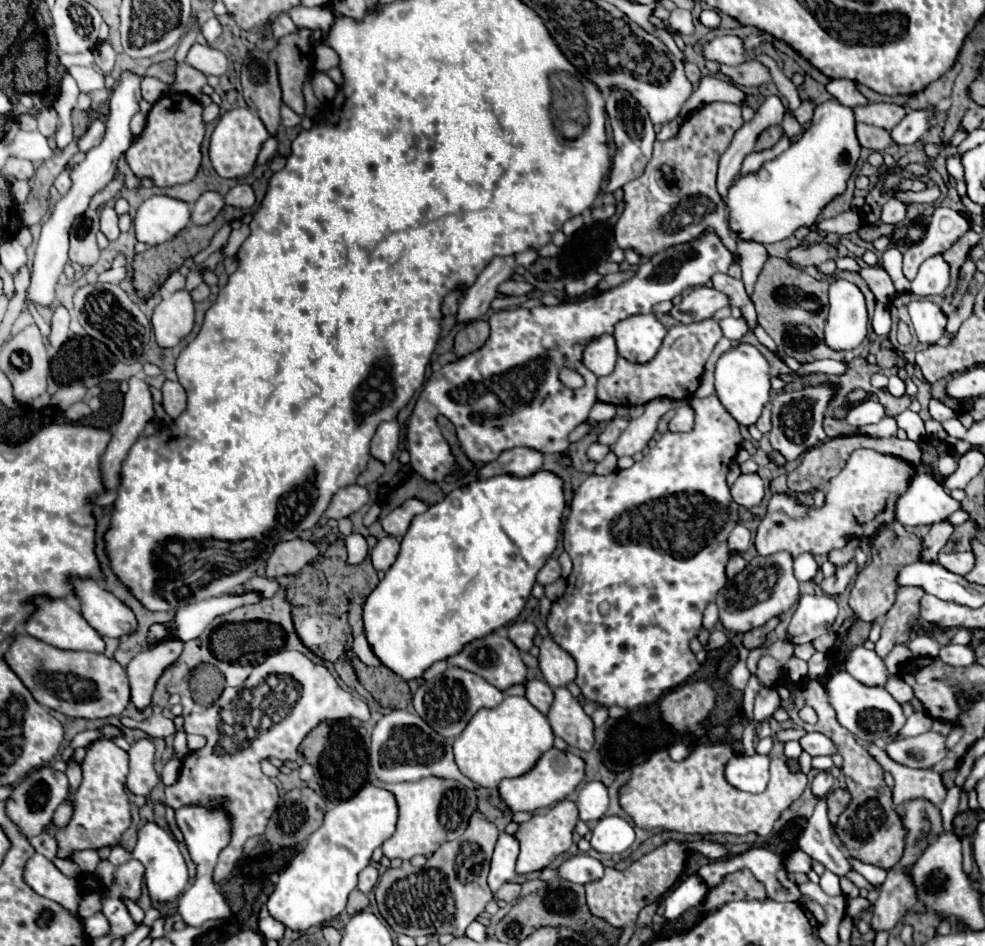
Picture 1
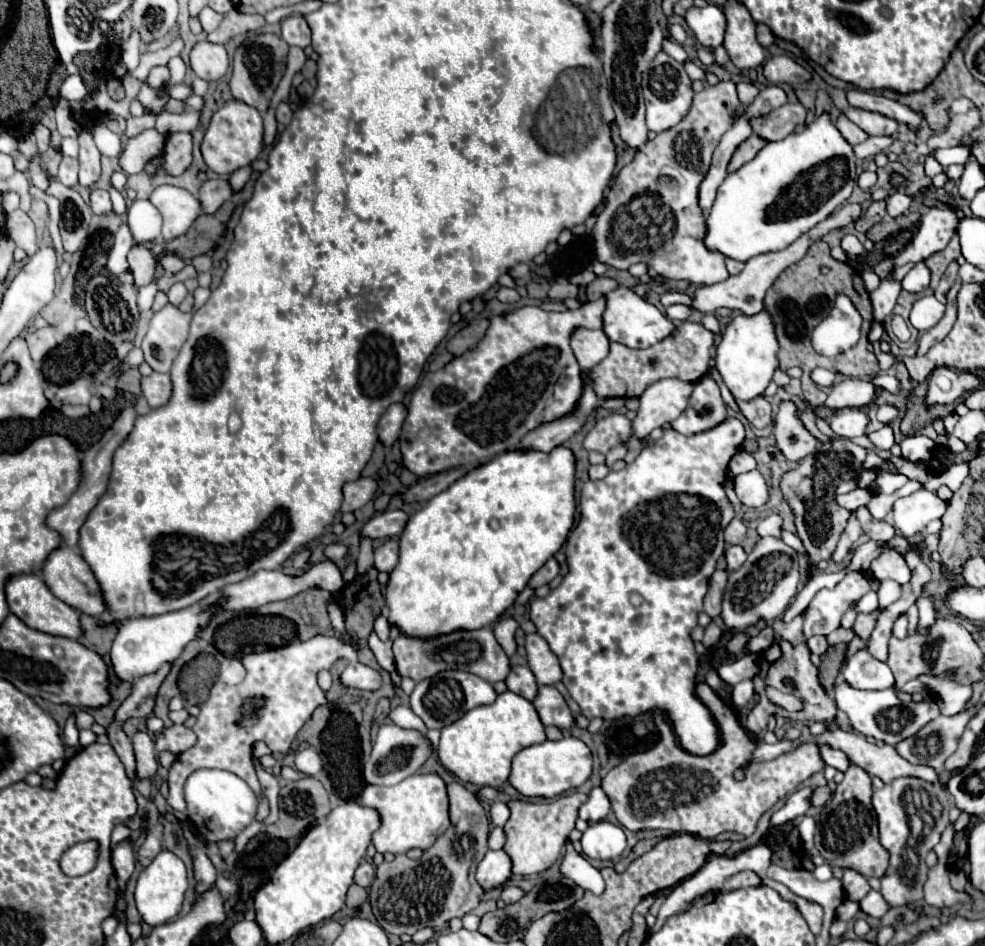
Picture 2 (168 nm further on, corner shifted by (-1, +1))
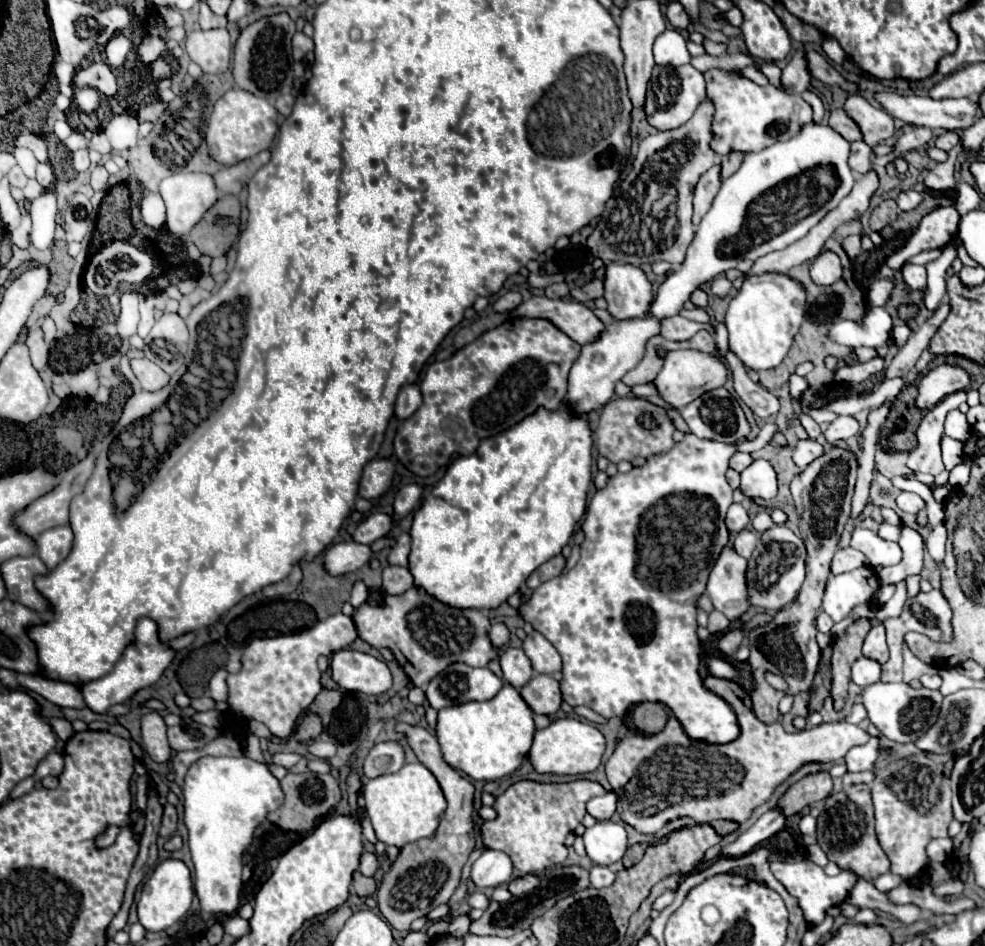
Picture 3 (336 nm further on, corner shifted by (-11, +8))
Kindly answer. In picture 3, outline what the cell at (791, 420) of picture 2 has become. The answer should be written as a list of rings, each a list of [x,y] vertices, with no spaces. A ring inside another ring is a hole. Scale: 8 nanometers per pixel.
[[[801,440],[797,444],[797,448],[793,450],[793,462],[803,470],[805,466],[809,466],[815,458],[823,456],[823,446],[817,444],[815,440]]]

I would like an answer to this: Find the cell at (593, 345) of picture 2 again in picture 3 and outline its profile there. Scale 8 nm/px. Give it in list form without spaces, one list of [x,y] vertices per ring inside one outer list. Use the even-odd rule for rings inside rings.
[[[531,296],[519,304],[511,318],[543,318],[573,338],[577,344],[589,344],[603,332],[603,322],[583,304],[575,300],[551,300],[545,296]]]

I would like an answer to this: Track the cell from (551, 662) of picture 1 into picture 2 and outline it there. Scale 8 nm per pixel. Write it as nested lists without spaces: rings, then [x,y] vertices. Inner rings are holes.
[[[527,635],[527,661],[529,669],[537,677],[539,685],[555,685],[563,679],[563,669],[557,655],[549,649],[547,641],[541,635]]]

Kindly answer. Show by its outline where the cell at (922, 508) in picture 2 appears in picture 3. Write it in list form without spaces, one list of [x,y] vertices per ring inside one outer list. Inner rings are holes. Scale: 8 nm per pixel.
[[[901,492],[901,494],[897,496],[895,504],[897,504],[899,510],[903,510],[903,512],[907,512],[907,514],[917,514],[917,512],[925,506],[923,498],[917,496],[917,494],[911,494],[911,492]]]

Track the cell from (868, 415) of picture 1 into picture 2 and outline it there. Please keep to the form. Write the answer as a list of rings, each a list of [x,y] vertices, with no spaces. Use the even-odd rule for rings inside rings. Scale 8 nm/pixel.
[[[841,409],[829,421],[831,429],[839,437],[847,437],[847,439],[863,435],[867,423],[869,423],[869,415],[863,409]]]

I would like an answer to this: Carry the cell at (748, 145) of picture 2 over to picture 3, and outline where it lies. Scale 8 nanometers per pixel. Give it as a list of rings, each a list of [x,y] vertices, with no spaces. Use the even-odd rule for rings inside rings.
[[[733,152],[731,156],[721,156],[717,162],[721,166],[721,180],[729,178],[733,172],[737,172],[737,168],[741,166],[743,156],[739,156],[739,152]]]

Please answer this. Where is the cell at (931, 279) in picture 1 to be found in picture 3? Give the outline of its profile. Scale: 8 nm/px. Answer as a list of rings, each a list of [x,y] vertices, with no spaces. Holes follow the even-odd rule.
[[[905,264],[901,268],[901,276],[903,276],[903,282],[909,290],[923,290],[925,288],[925,282],[927,282],[927,272],[923,266],[915,266],[915,264]]]

